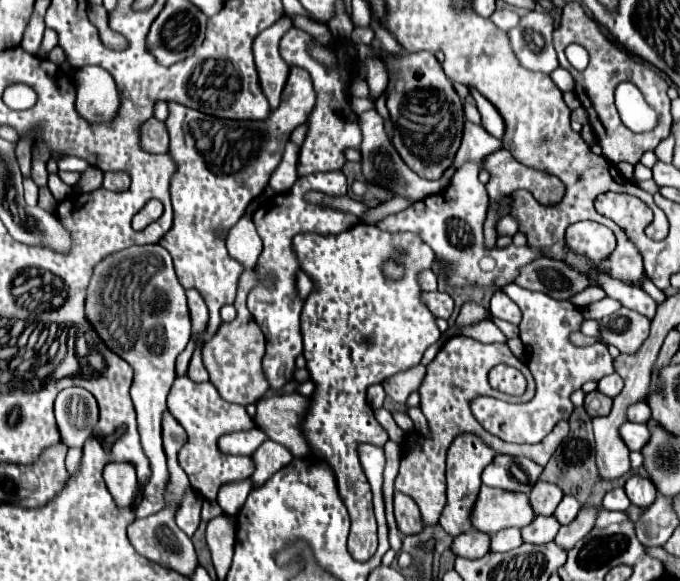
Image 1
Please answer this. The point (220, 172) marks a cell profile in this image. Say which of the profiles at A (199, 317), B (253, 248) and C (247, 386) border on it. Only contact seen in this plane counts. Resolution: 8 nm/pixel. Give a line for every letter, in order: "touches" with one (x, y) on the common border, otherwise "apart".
A: touches (204, 302)
B: touches (230, 254)
C: touches (237, 286)

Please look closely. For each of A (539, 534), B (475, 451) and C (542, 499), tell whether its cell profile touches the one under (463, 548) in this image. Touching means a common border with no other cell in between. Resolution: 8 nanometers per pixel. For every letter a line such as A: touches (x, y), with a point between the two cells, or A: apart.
A: apart
B: touches (464, 532)
C: apart

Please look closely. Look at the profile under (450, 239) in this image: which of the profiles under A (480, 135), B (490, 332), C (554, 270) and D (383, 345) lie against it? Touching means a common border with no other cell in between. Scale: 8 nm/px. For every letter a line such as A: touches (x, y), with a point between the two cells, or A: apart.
A: touches (467, 162)
B: apart
C: touches (527, 264)
D: touches (409, 231)

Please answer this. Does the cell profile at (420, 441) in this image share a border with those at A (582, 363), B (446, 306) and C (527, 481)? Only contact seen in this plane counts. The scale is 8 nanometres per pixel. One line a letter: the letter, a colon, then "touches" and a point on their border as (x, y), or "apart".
A: touches (498, 436)
B: apart
C: touches (521, 456)

